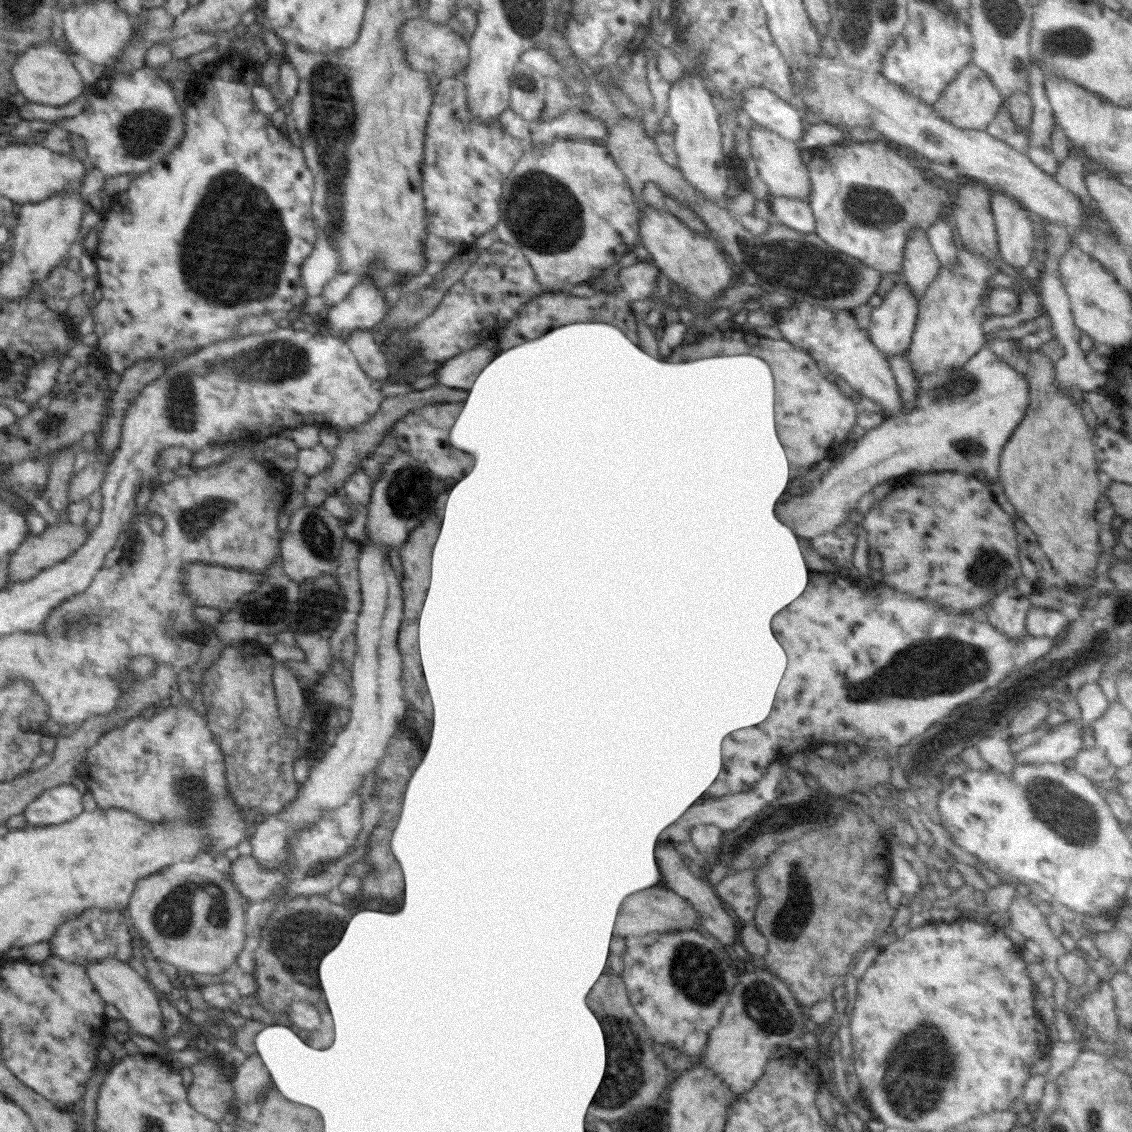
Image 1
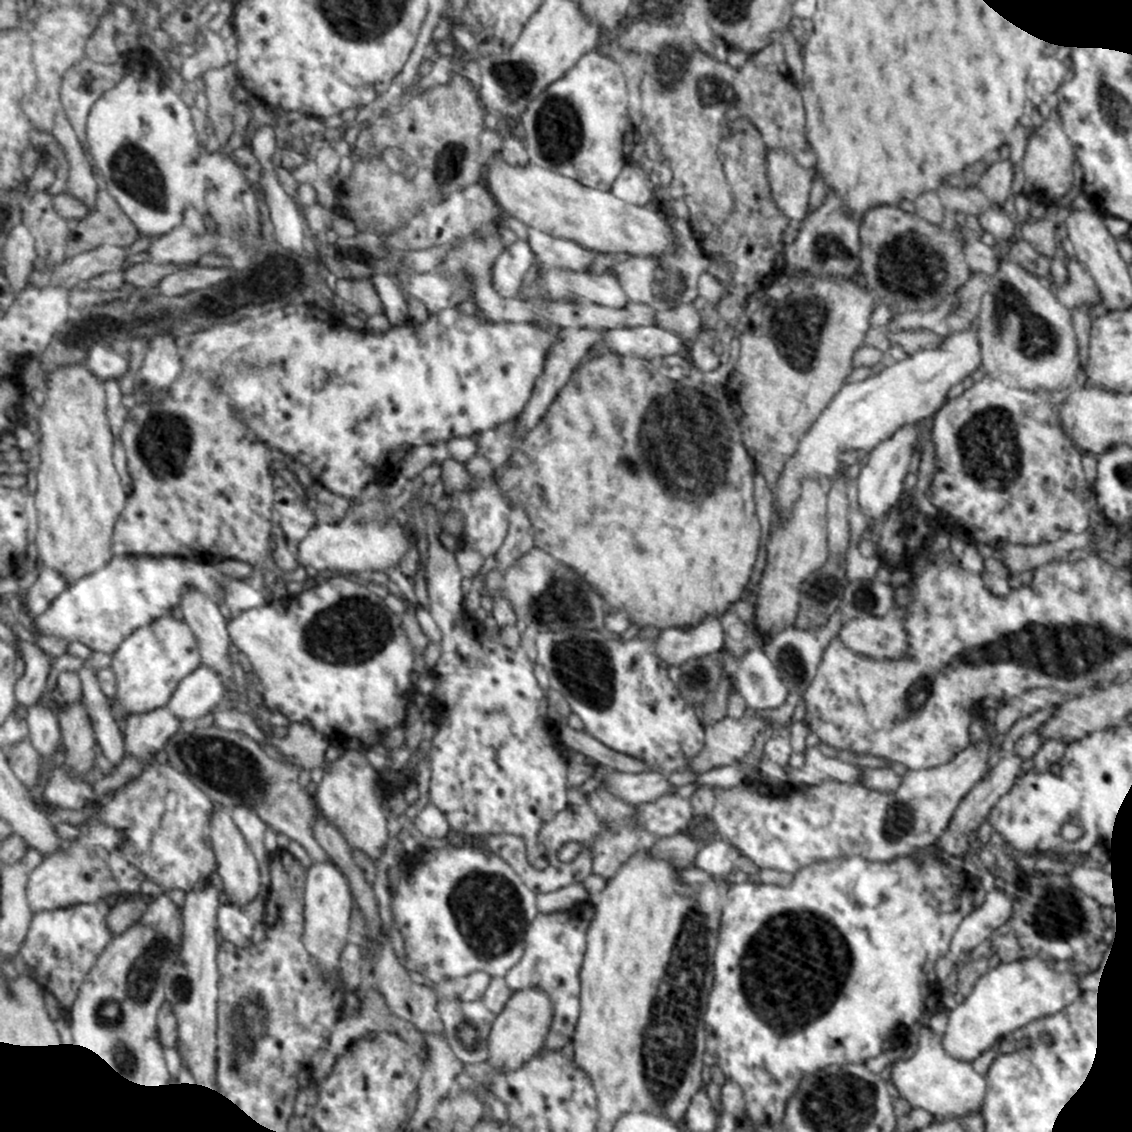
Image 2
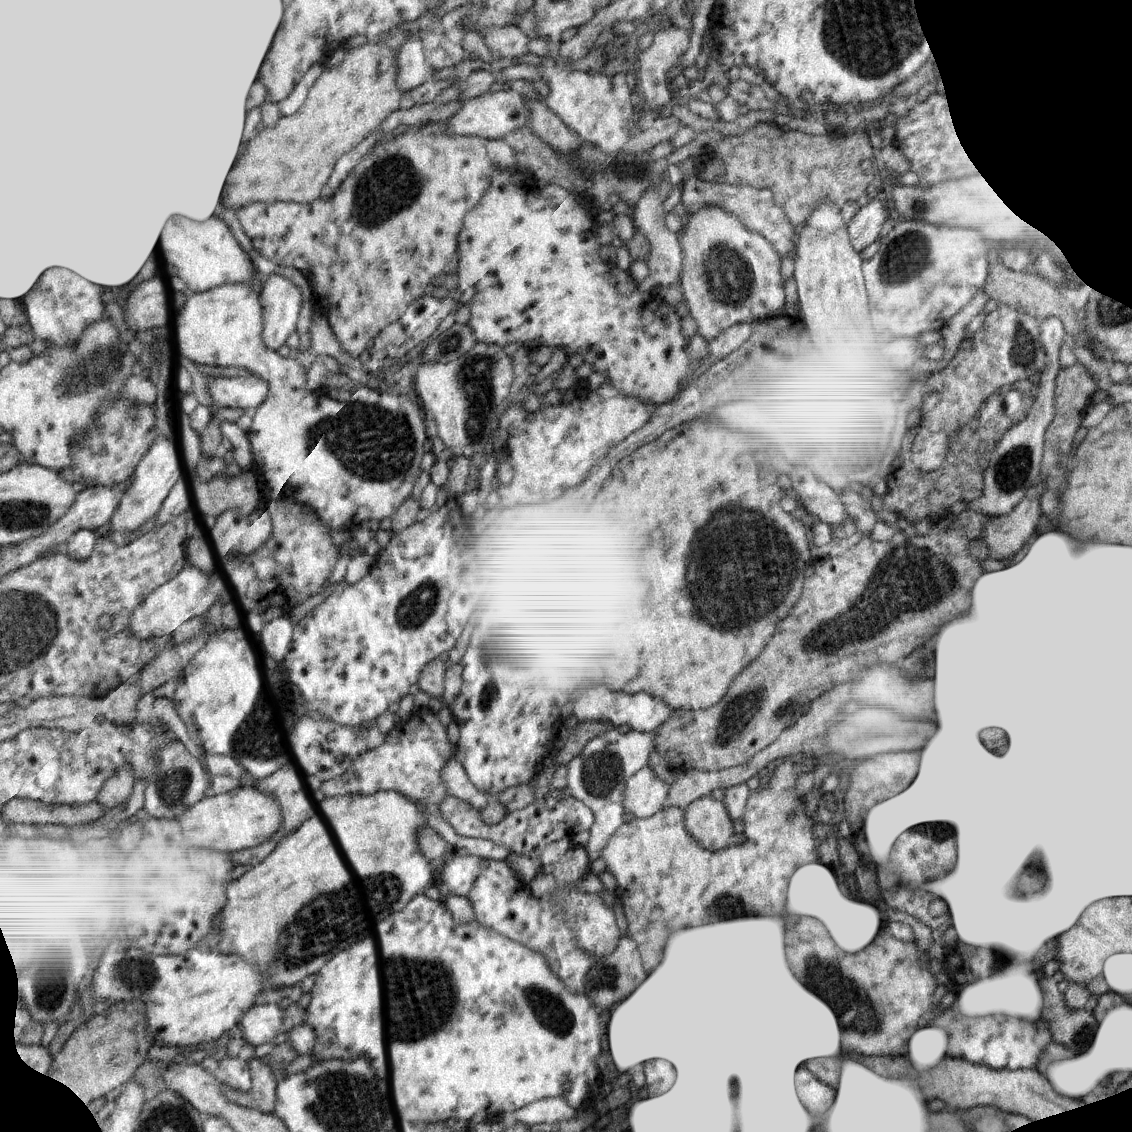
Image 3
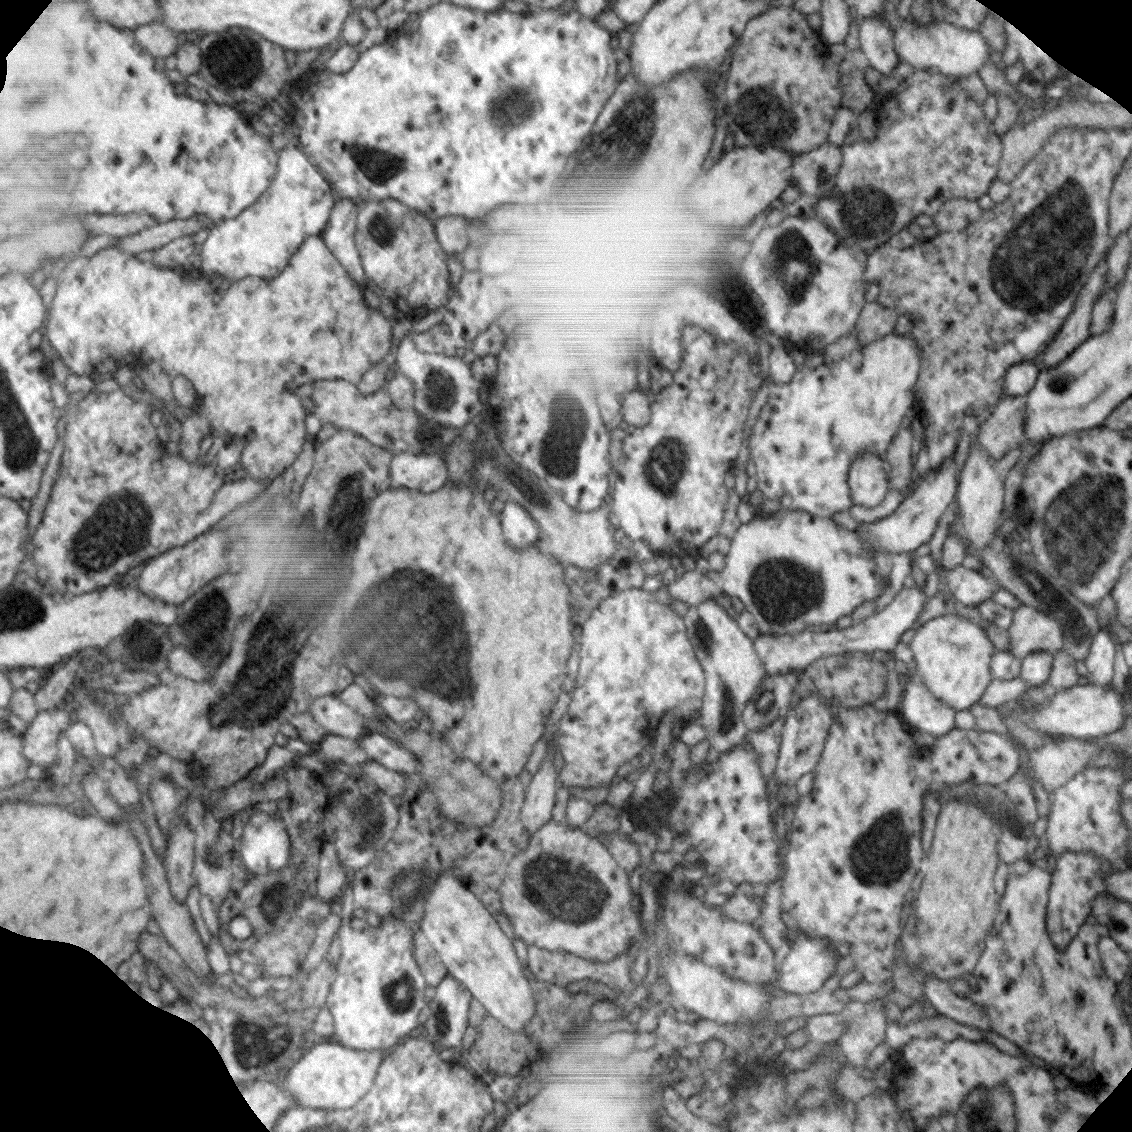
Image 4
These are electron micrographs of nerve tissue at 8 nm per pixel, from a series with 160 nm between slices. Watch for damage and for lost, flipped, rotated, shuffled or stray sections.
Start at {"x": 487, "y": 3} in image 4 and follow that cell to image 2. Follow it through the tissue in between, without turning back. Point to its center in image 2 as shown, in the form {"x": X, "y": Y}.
{"x": 932, "y": 1079}

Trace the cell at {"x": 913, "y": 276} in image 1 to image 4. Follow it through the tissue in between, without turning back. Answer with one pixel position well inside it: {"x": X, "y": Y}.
{"x": 968, "y": 587}

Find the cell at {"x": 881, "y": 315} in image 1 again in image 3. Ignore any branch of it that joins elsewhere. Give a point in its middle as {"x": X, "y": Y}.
{"x": 249, "y": 391}

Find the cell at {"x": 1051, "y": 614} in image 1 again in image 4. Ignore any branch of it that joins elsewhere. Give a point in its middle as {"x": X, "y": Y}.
{"x": 939, "y": 996}

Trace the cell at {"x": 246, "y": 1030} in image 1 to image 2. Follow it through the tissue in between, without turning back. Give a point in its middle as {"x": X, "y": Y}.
{"x": 971, "y": 200}

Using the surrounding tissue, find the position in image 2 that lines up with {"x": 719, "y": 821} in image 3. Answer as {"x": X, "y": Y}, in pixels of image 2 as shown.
{"x": 862, "y": 622}

